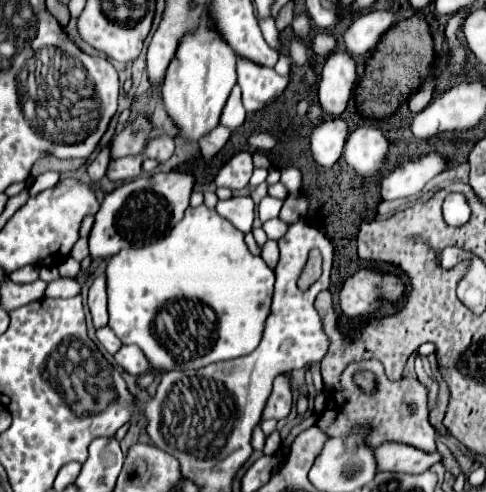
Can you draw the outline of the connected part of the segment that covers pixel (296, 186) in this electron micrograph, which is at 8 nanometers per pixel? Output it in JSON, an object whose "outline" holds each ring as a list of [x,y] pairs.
{"outline":[[[294,166],[284,168],[280,182],[288,188],[288,192],[298,192],[298,190],[300,190],[300,184],[302,184],[302,174],[300,174],[300,170],[294,168]]]}

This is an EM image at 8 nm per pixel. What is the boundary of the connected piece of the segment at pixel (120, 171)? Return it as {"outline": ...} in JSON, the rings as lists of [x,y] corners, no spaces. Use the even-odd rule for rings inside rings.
{"outline":[[[144,154],[110,160],[108,178],[110,180],[124,180],[124,182],[138,178],[142,174],[142,160],[144,160]]]}

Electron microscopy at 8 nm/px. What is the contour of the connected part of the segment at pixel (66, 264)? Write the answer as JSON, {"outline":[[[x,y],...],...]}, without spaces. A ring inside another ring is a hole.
{"outline":[[[66,258],[60,266],[58,266],[58,270],[60,270],[60,276],[62,278],[74,278],[78,272],[80,272],[80,264],[74,260],[74,258]]]}

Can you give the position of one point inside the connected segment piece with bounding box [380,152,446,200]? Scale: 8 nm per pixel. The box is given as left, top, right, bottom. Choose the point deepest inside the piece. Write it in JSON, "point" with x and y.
{"point":[408,179]}

